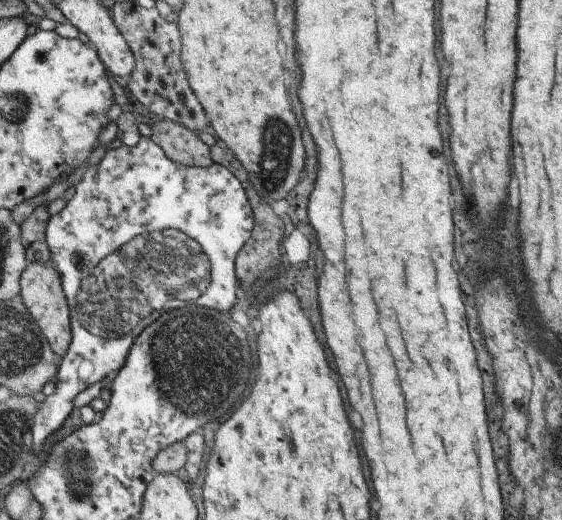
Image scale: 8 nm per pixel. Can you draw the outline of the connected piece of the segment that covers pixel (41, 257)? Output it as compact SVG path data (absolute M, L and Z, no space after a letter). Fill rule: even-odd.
M40 206L21 224L22 241L30 263L47 264L52 261L52 254L47 242L47 227L50 220L50 213L48 213L44 206Z

